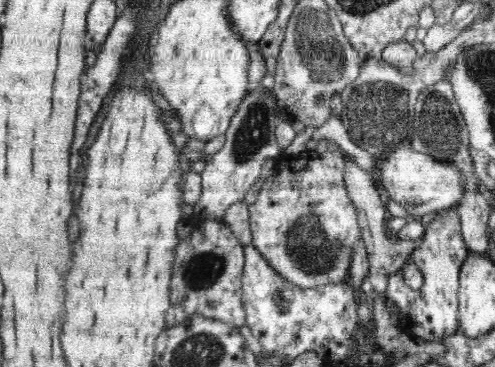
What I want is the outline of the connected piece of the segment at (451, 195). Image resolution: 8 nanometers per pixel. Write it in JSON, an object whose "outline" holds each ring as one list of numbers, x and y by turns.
{"outline":[[400,145,379,159,376,183,380,183,387,196,403,206,408,214,427,220,438,211,455,208,455,204,458,204,464,193,460,172,452,162,439,162,431,156,416,152,411,146]]}

